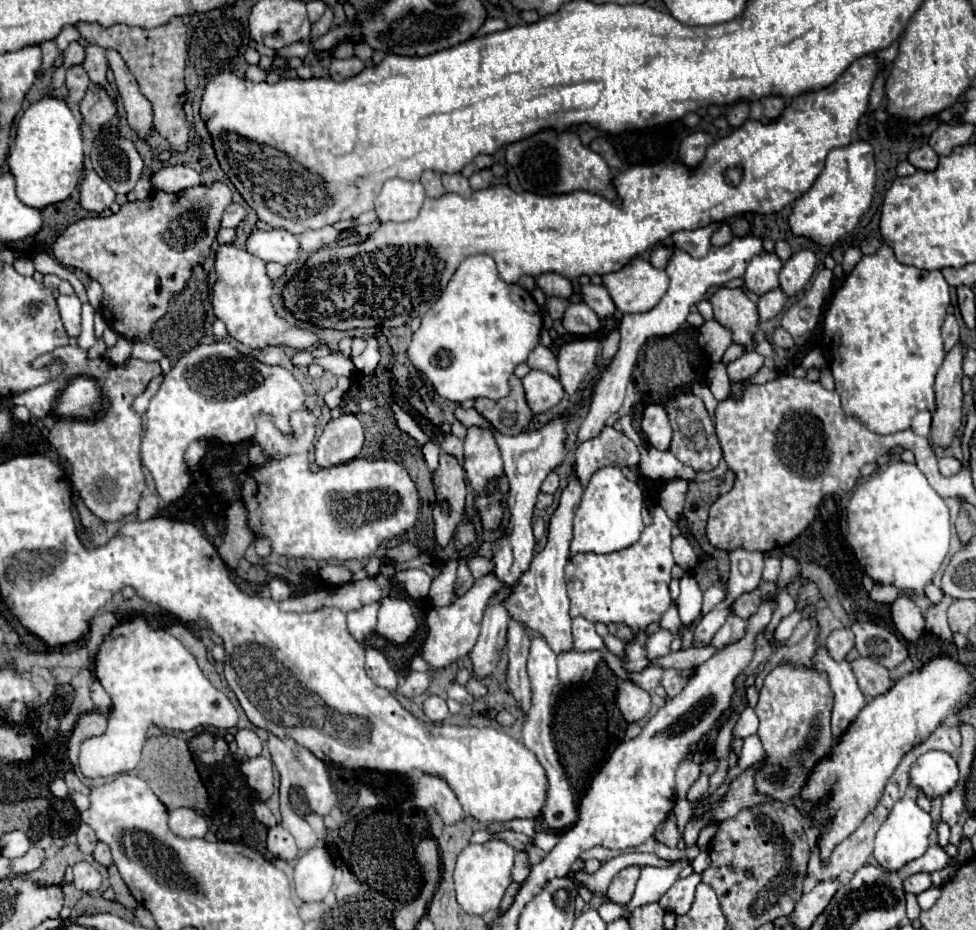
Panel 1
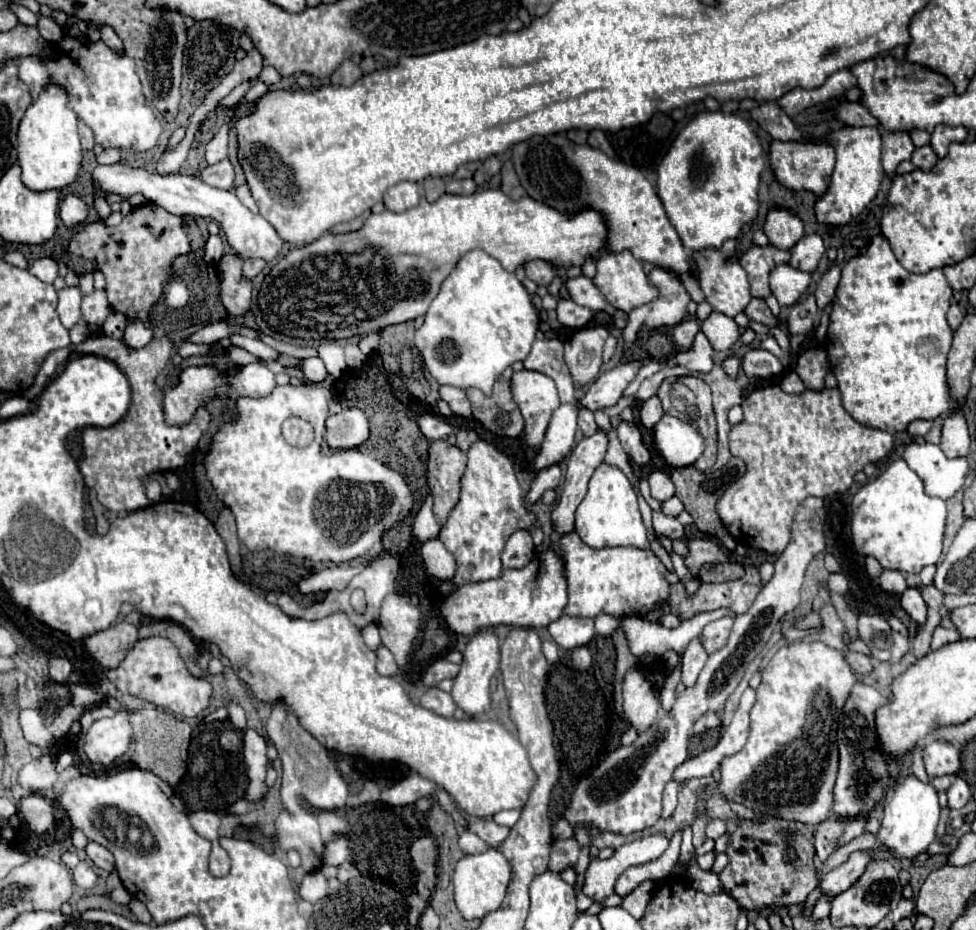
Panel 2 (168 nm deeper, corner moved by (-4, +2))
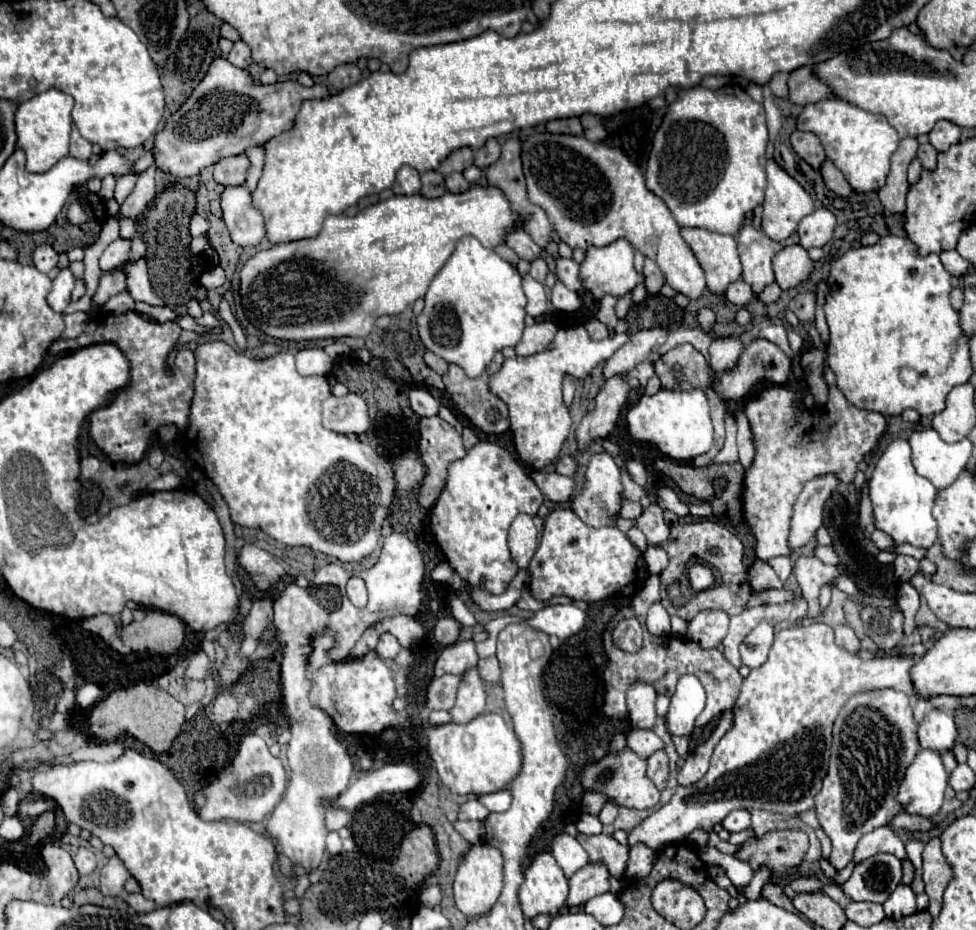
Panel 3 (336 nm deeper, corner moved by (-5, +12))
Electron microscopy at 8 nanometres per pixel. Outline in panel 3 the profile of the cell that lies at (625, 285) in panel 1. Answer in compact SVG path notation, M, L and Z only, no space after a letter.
M621 238L605 248L589 248L581 264L581 278L595 298L605 294L623 298L633 292L641 284L641 274L633 266L633 246Z

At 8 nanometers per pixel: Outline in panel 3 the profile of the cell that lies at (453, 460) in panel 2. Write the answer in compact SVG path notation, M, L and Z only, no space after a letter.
M439 416L435 418L421 418L419 422L419 430L421 430L421 442L419 442L419 452L421 458L427 466L427 474L421 482L421 490L419 490L419 504L427 510L431 510L439 498L439 494L445 488L445 480L447 480L447 466L459 458L465 456L465 446L461 440L461 434L449 426L445 420L441 420Z

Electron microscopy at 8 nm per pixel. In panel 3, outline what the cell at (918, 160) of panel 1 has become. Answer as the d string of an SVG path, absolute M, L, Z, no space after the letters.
M927 142L927 144L921 144L919 150L917 150L917 158L921 160L923 168L927 170L933 170L935 168L935 158L937 158L937 150Z

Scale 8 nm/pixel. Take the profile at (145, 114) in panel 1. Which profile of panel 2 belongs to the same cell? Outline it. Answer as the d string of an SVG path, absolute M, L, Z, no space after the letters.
M100 26L100 36L102 36L102 40L104 40L110 48L122 50L122 40L118 38L118 34L114 32L112 26Z

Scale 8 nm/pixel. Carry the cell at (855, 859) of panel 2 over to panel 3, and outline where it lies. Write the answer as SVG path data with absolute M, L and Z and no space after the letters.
M881 826L881 828L865 834L859 840L859 844L857 844L855 852L853 852L853 862L861 864L863 860L869 860L871 856L875 856L879 852L889 852L889 854L897 856L899 860L907 860L905 844L897 836L897 832L891 830L889 826Z

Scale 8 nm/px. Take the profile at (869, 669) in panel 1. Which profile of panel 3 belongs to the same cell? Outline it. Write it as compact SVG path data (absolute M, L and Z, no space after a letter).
M835 626L835 642L837 642L837 646L845 648L851 654L857 654L861 648L859 638L855 636L855 632L849 626Z

